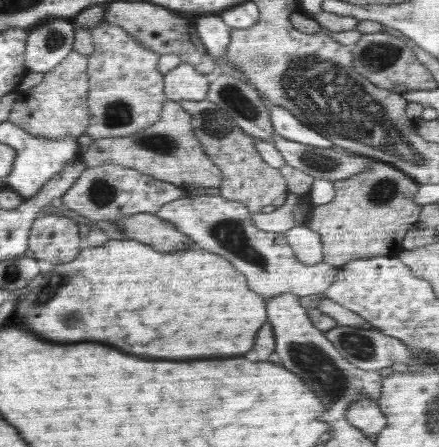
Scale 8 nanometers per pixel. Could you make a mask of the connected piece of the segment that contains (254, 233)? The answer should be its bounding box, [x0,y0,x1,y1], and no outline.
[154,195,338,301]

